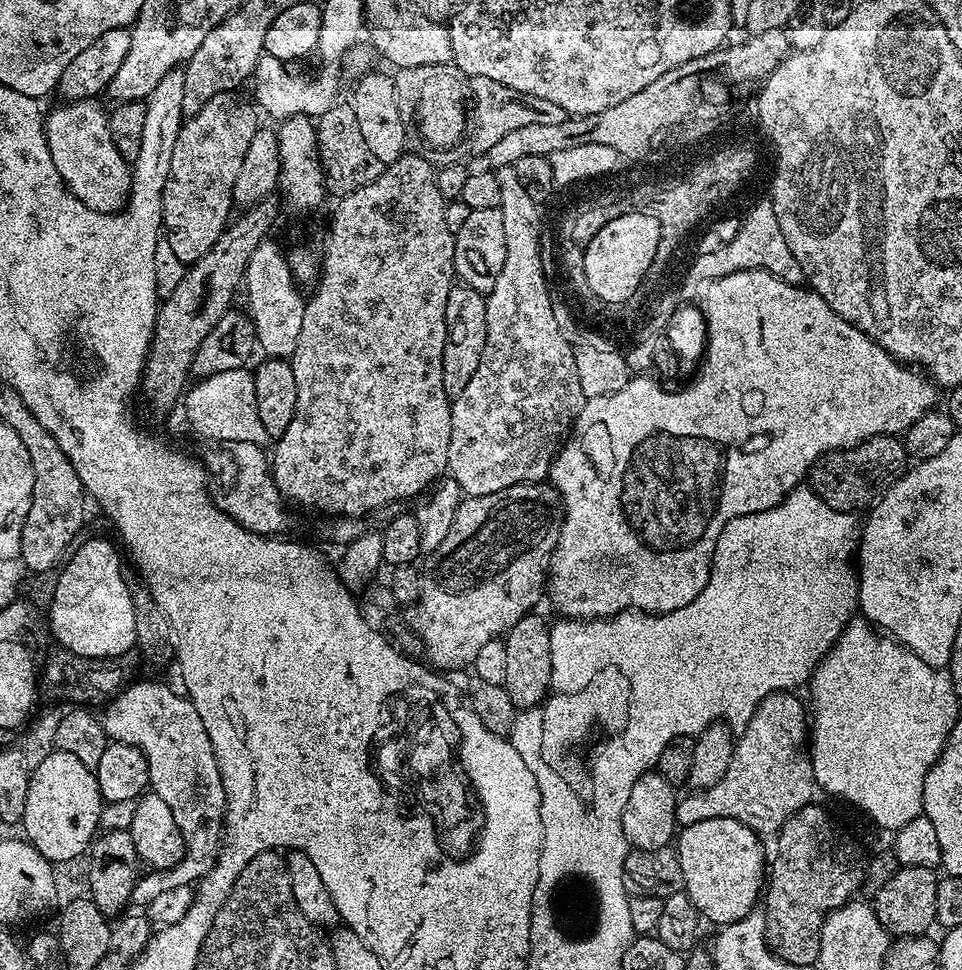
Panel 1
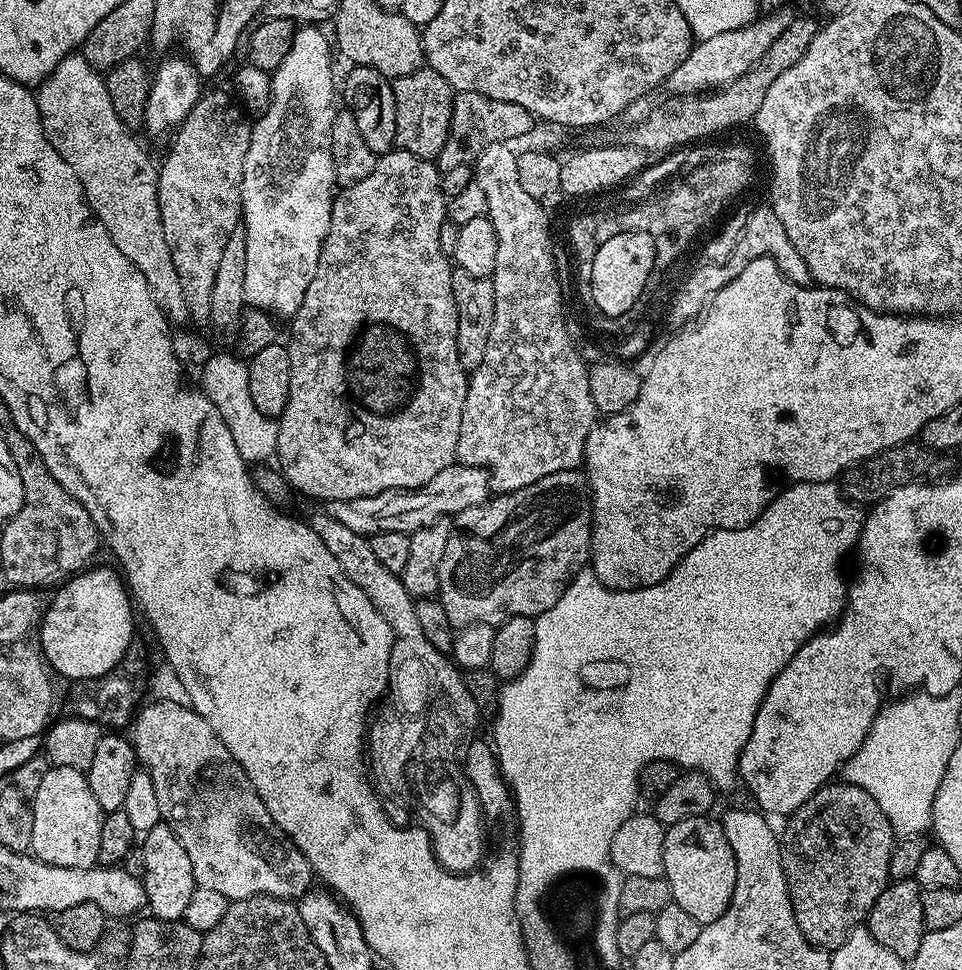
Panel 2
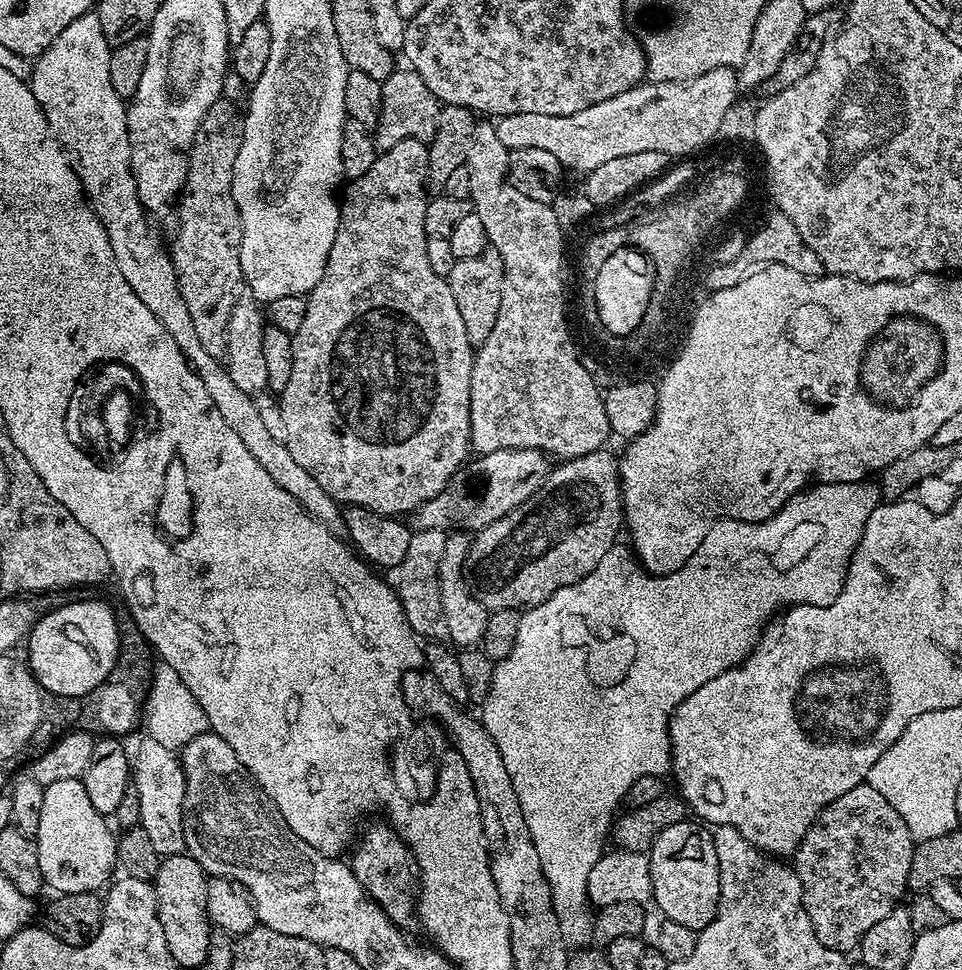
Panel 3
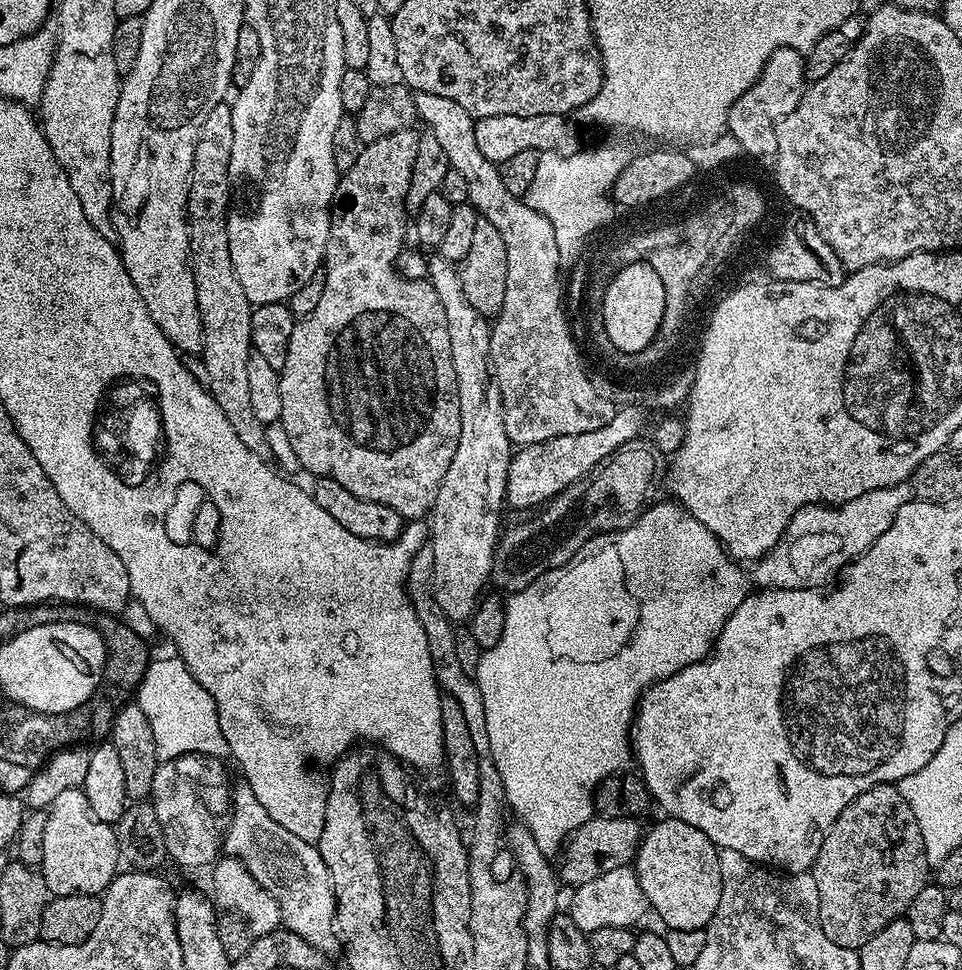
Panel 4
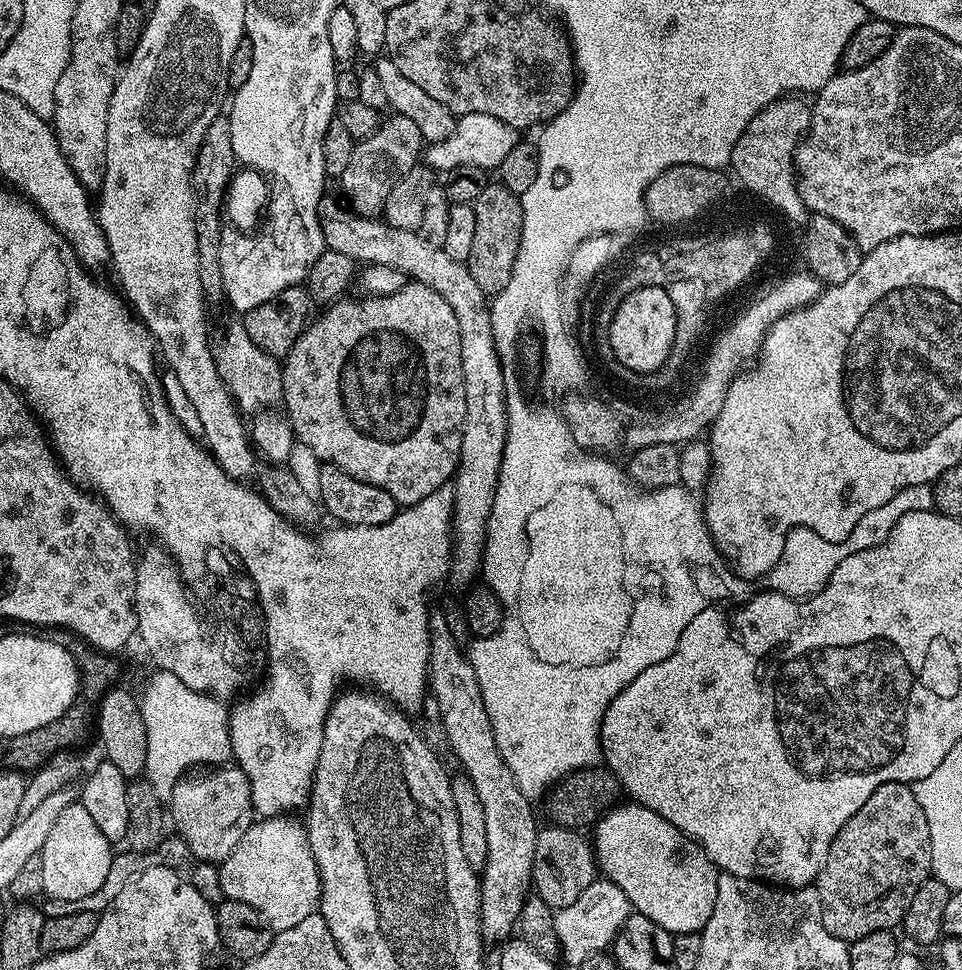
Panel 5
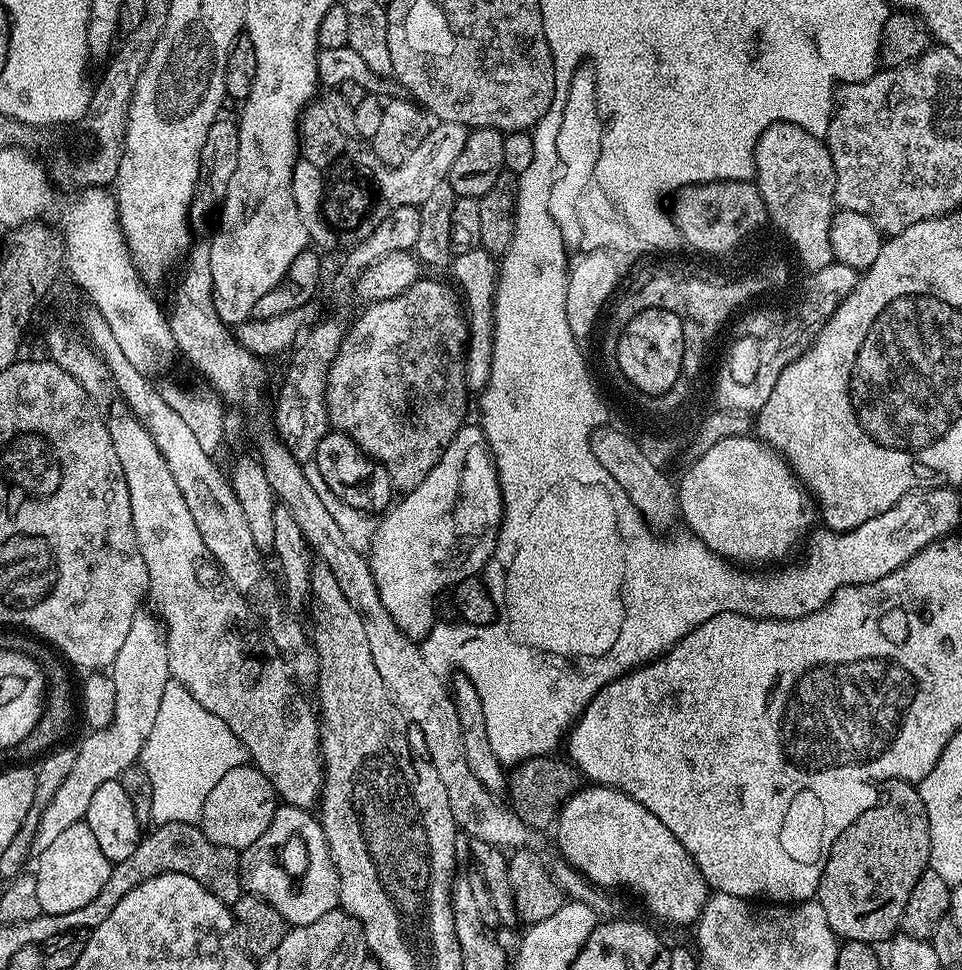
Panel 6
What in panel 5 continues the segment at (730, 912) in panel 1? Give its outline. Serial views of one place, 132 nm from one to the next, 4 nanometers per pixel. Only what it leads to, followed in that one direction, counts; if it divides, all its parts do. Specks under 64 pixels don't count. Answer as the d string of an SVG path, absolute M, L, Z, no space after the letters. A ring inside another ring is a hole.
M635 802L621 803L607 811L594 825L590 839L597 856L597 867L603 879L612 880L622 894L632 904L639 915L658 922L662 930L671 932L703 932L710 914L714 914L714 898L718 898L718 869L706 854L701 844L691 840L682 830L678 830L666 818L654 810Z

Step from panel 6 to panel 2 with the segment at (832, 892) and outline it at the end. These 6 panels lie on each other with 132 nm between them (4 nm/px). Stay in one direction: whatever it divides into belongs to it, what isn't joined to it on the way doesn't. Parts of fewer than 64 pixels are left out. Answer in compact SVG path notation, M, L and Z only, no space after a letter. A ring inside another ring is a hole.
M829 782L823 788L819 788L797 812L793 812L791 816L787 817L785 824L788 825L785 826L784 832L782 828L782 839L780 840L782 866L788 879L788 889L792 899L794 918L798 922L801 934L808 939L808 942L815 944L817 948L825 950L831 950L839 946L855 928L861 927L867 921L868 912L874 906L874 902L878 902L878 896L882 894L882 890L886 890L886 886L890 883L890 858L892 857L892 851L896 849L898 843L898 837L892 829L890 818L886 818L886 814L882 814L882 806L878 806L878 802L874 802L874 798L870 798L870 794L866 794L866 790L862 790L858 786L847 782L836 783Z

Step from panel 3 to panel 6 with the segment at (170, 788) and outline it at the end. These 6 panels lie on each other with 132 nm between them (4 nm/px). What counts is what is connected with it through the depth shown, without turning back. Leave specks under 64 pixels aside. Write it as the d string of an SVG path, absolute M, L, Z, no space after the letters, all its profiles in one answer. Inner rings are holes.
M248 764L234 767L210 790L203 804L200 829L204 837L212 844L217 844L222 850L244 851L258 840L269 828L278 807L278 797L272 783L261 771L252 780L248 780Z

